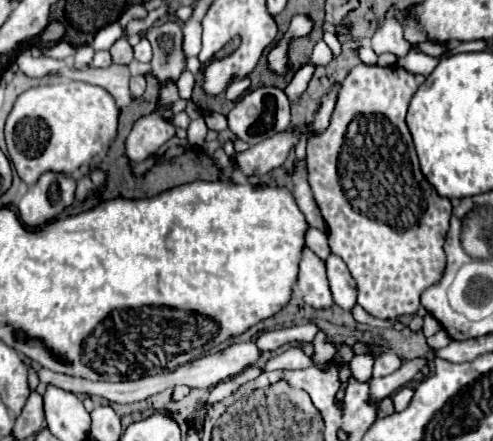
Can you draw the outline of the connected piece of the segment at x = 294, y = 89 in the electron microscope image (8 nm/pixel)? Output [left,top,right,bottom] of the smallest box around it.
[286,65,314,103]

